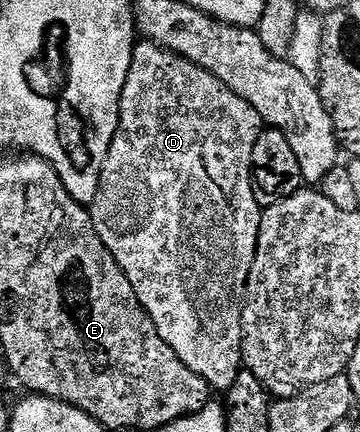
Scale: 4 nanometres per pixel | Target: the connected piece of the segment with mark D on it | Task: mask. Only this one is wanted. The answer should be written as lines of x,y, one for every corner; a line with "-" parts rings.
137,43
130,62
130,74
126,78
126,86
122,90
120,99
120,125
114,134
110,150
106,154
106,162
102,166
98,194
90,205
92,221
98,238
102,238
104,245
112,251
112,257
126,274
130,286
134,286
134,294
138,302
147,310
162,342
166,342
166,346
170,346
170,350
178,354
182,363
190,366
190,370
194,370
194,374
201,376
212,390
227,389
237,374
242,371
244,362
242,310
248,287
248,275
252,269
256,243
260,237
262,215
260,203
254,198
252,189
252,155
254,146
265,127
264,119
258,114
258,110
254,110
254,106
246,102
246,98
234,94
230,86
226,86
214,74
210,74
210,70
202,70
202,66
166,50
160,44

